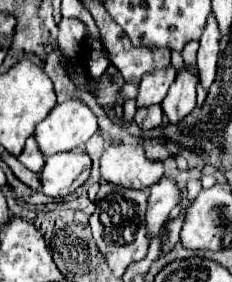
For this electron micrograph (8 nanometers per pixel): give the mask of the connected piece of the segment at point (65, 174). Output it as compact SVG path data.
M63 152L49 156L39 174L41 192L53 198L69 196L85 184L91 172L91 158L85 152Z

